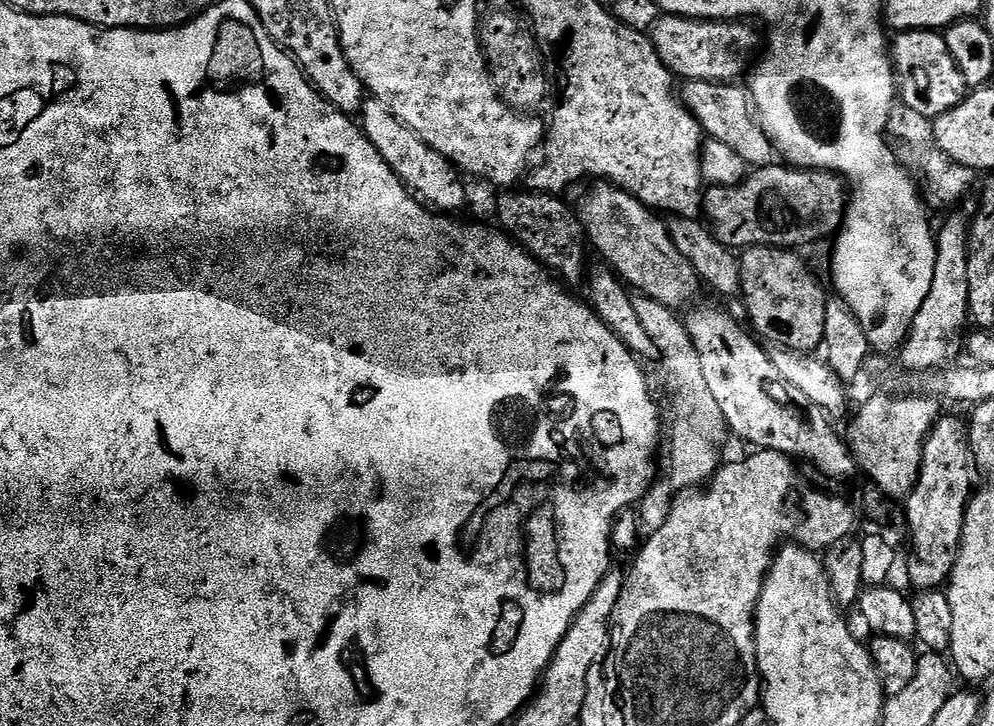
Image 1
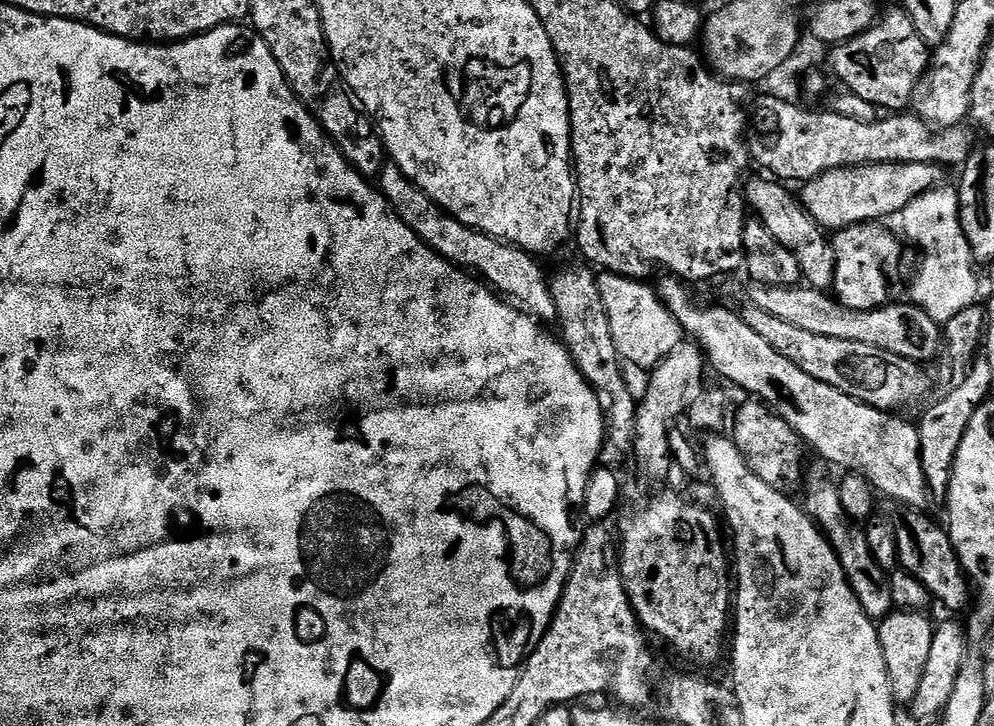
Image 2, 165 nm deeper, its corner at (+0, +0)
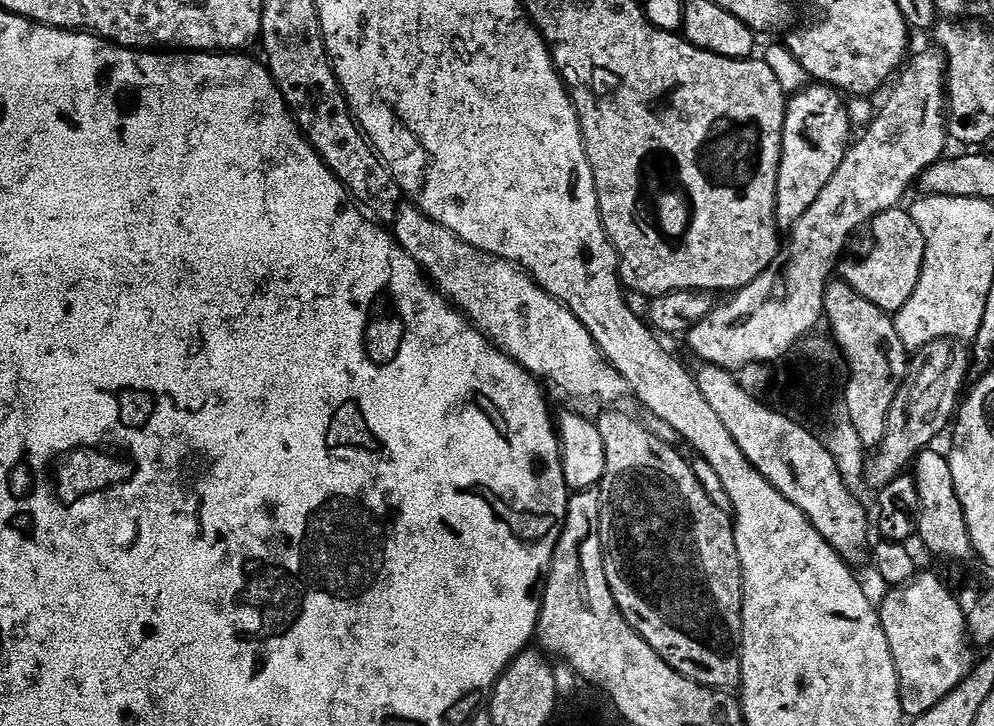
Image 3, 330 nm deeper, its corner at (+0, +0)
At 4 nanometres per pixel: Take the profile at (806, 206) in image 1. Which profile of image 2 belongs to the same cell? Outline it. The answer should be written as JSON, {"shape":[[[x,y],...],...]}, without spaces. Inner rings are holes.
{"shape":[[[868,164],[865,168],[835,168],[829,172],[823,172],[817,180],[809,180],[803,185],[804,198],[802,197],[802,205],[809,216],[818,223],[824,230],[839,230],[842,228],[849,228],[855,224],[866,224],[869,222],[884,222],[887,221],[887,216],[894,217],[904,211],[908,204],[914,202],[916,198],[924,192],[941,187],[945,183],[944,175],[945,169],[938,164]]]}

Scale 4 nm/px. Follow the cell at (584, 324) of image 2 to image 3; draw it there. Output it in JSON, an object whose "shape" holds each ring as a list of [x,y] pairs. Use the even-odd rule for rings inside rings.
{"shape":[[[604,410],[600,418],[598,417],[598,425],[601,430],[603,445],[606,452],[606,470],[604,479],[598,485],[600,494],[600,537],[602,538],[602,554],[604,555],[604,569],[606,570],[606,582],[610,586],[610,590],[614,594],[614,602],[616,607],[620,609],[620,613],[624,615],[624,621],[627,622],[638,635],[643,638],[651,648],[667,662],[671,668],[678,674],[682,674],[686,678],[690,678],[694,682],[698,682],[702,686],[710,686],[711,688],[723,688],[732,690],[739,685],[740,682],[740,639],[742,638],[742,606],[744,605],[744,575],[742,574],[742,562],[738,558],[738,546],[736,545],[736,530],[734,520],[729,513],[724,512],[718,506],[714,506],[714,502],[710,502],[710,498],[706,494],[706,490],[702,490],[702,482],[698,482],[698,478],[694,474],[691,463],[686,459],[683,460],[675,451],[673,445],[668,444],[662,438],[658,438],[652,433],[651,427],[647,423],[643,424],[640,420],[635,420],[628,412],[612,412],[616,410]]]}

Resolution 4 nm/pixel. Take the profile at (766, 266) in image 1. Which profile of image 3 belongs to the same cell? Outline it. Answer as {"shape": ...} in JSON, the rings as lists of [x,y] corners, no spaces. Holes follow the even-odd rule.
{"shape":[[[816,82],[787,101],[776,191],[776,227],[781,230],[790,230],[800,221],[802,214],[818,202],[818,194],[826,190],[826,182],[834,178],[838,166],[842,166],[853,139],[852,116],[843,99],[837,89]]]}

